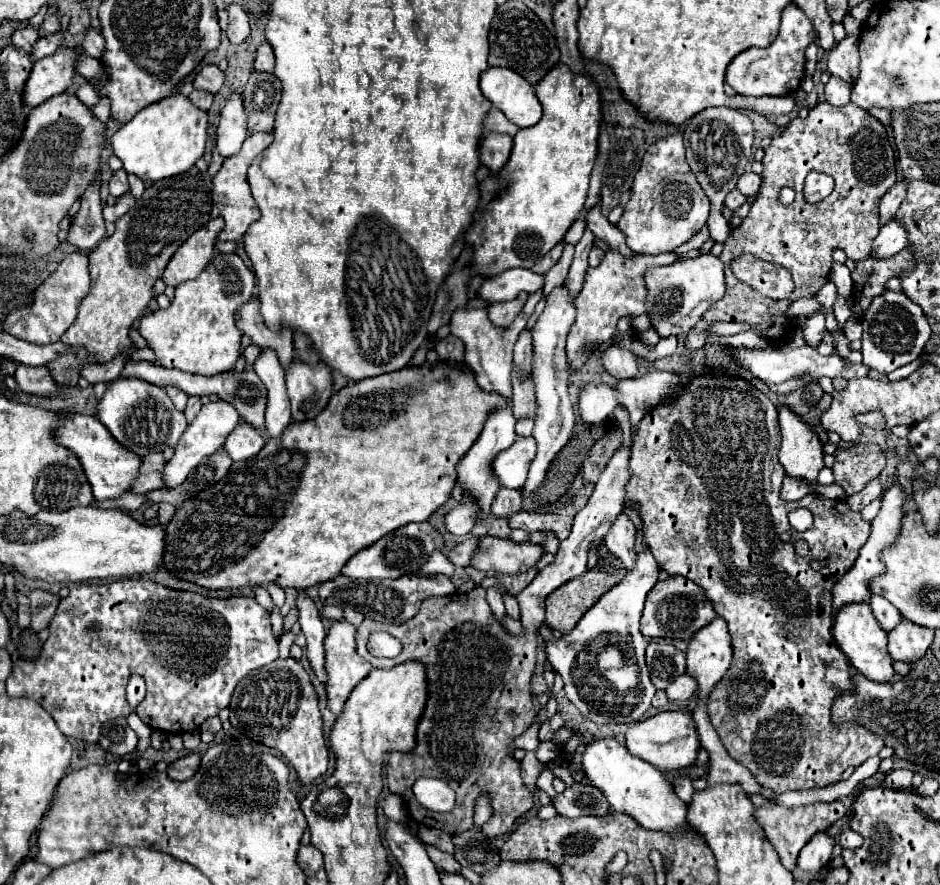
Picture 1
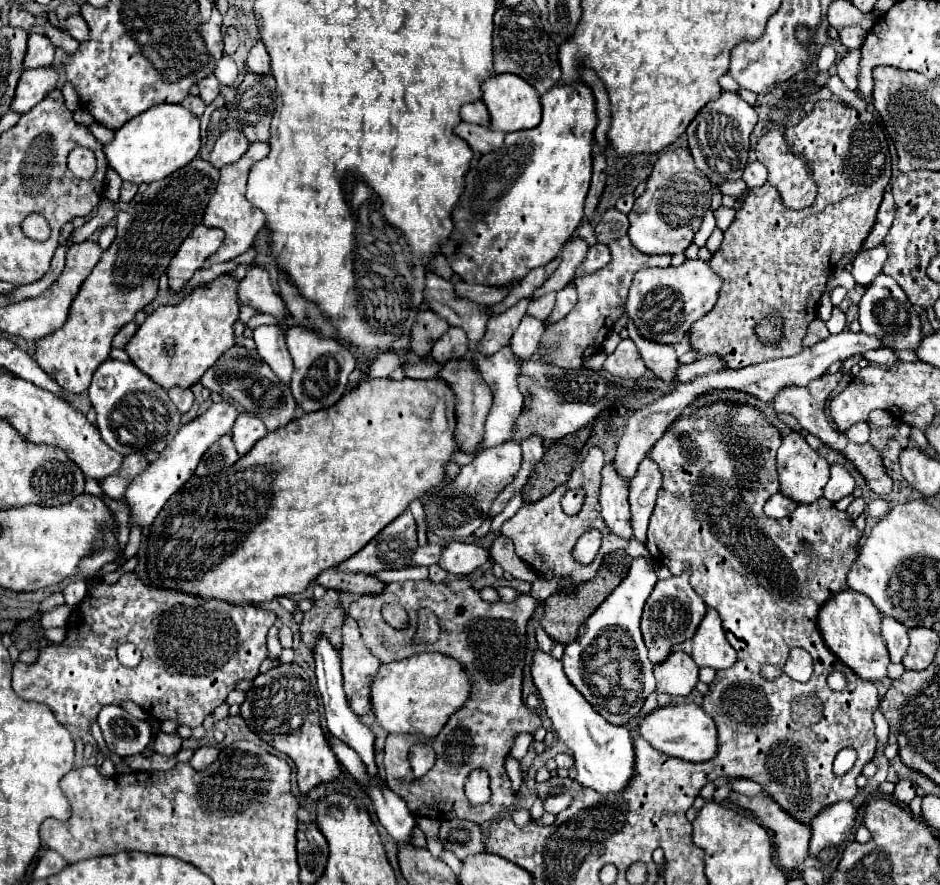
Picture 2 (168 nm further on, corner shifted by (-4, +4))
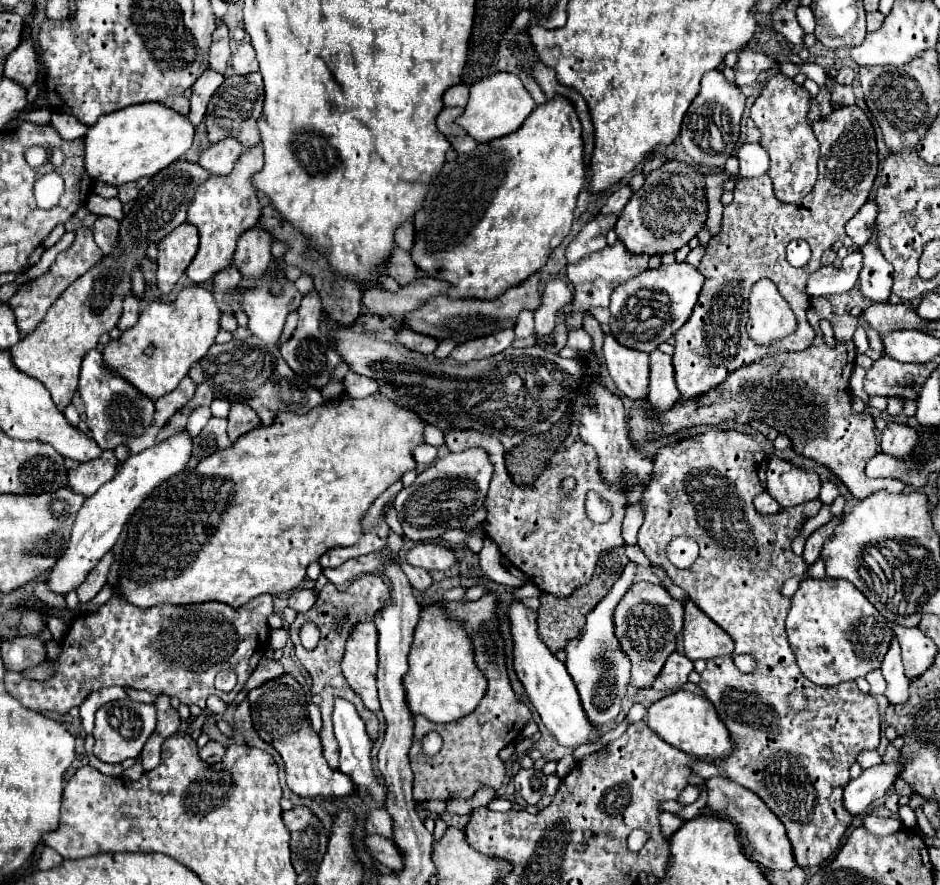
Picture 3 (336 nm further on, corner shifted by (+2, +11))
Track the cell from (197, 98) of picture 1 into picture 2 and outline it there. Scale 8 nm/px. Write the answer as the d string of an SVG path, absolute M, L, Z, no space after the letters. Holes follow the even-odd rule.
M187 96L183 102L181 102L181 106L185 106L189 112L193 112L197 118L201 118L203 116L203 112L205 112L205 102L199 98L199 96Z

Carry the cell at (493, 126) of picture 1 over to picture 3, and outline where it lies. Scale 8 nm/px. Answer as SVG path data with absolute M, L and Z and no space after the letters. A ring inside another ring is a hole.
M455 85L453 89L447 89L447 93L443 97L445 107L461 107L461 109L465 109L467 101L469 101L469 87L467 85Z

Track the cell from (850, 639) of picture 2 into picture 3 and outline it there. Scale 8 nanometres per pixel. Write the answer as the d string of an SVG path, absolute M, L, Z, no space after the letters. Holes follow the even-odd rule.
M827 577L801 581L791 601L787 635L803 675L817 685L837 685L879 669L893 631L855 585Z

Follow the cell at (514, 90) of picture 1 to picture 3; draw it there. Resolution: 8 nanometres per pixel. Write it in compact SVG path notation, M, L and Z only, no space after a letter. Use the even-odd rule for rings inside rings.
M495 73L491 77L477 81L471 87L469 105L465 107L465 113L457 119L457 123L463 129L467 129L467 133L475 141L485 143L489 139L497 139L501 135L509 135L517 131L523 125L523 121L529 117L533 107L535 101L533 97L529 97L529 91L525 91L519 77L513 77L513 73Z

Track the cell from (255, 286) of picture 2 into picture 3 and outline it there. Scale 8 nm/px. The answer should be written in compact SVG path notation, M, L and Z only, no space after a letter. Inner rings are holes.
M259 225L239 237L235 249L235 267L243 279L257 281L265 275L271 261L271 243L273 239Z

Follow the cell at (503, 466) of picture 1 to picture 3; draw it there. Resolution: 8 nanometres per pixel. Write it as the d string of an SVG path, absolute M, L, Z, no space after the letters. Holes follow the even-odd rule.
M465 449L461 453L449 453L443 459L437 459L423 473L417 475L415 483L403 487L397 495L393 507L399 515L403 533L413 543L423 543L437 539L449 529L461 527L485 501L489 491L489 481L493 475L493 463L485 449Z

